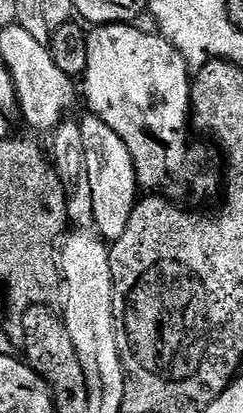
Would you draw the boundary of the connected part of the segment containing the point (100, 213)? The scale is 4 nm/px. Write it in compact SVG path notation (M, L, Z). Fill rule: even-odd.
M86 113L85 118L80 119L81 132L84 139L84 149L87 159L86 172L89 173L90 192L93 196L93 214L92 223L99 232L103 240L112 242L119 239L125 234L128 228L129 220L132 218L133 208L139 199L139 185L136 180L136 168L133 164L132 153L126 147L125 142L121 140L121 136L105 124L103 120L95 114Z

